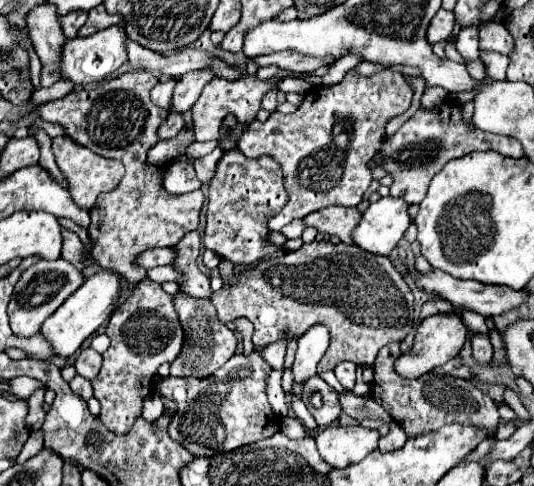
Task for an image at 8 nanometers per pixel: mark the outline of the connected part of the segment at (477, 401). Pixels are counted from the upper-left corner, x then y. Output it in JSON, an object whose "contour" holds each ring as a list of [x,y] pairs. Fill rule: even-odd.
{"contour":[[[393,342],[380,349],[377,360],[373,364],[375,378],[371,386],[371,398],[379,400],[383,408],[393,416],[393,420],[403,426],[407,436],[417,436],[425,432],[439,430],[445,424],[473,424],[495,428],[499,422],[499,412],[495,402],[483,394],[471,380],[445,376],[439,372],[427,372],[415,380],[407,380],[395,372],[393,364],[401,356],[399,342]]]}

